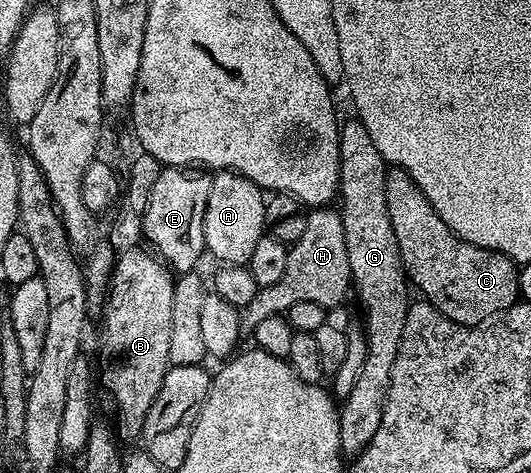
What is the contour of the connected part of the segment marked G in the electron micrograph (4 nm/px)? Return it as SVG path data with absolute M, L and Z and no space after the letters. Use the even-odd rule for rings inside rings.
M355 117L340 123L339 203L351 286L354 288L354 299L356 295L360 302L360 315L364 318L362 334L366 343L362 371L354 381L354 389L338 407L340 450L345 456L355 457L370 445L374 433L378 433L378 425L382 425L382 409L390 389L390 373L394 373L394 361L398 357L398 345L402 341L402 329L406 325L410 302L410 283L406 278L404 262L400 259L398 237L394 237L394 225L390 225L390 213L386 209L386 164L374 141L370 141L366 125Z

